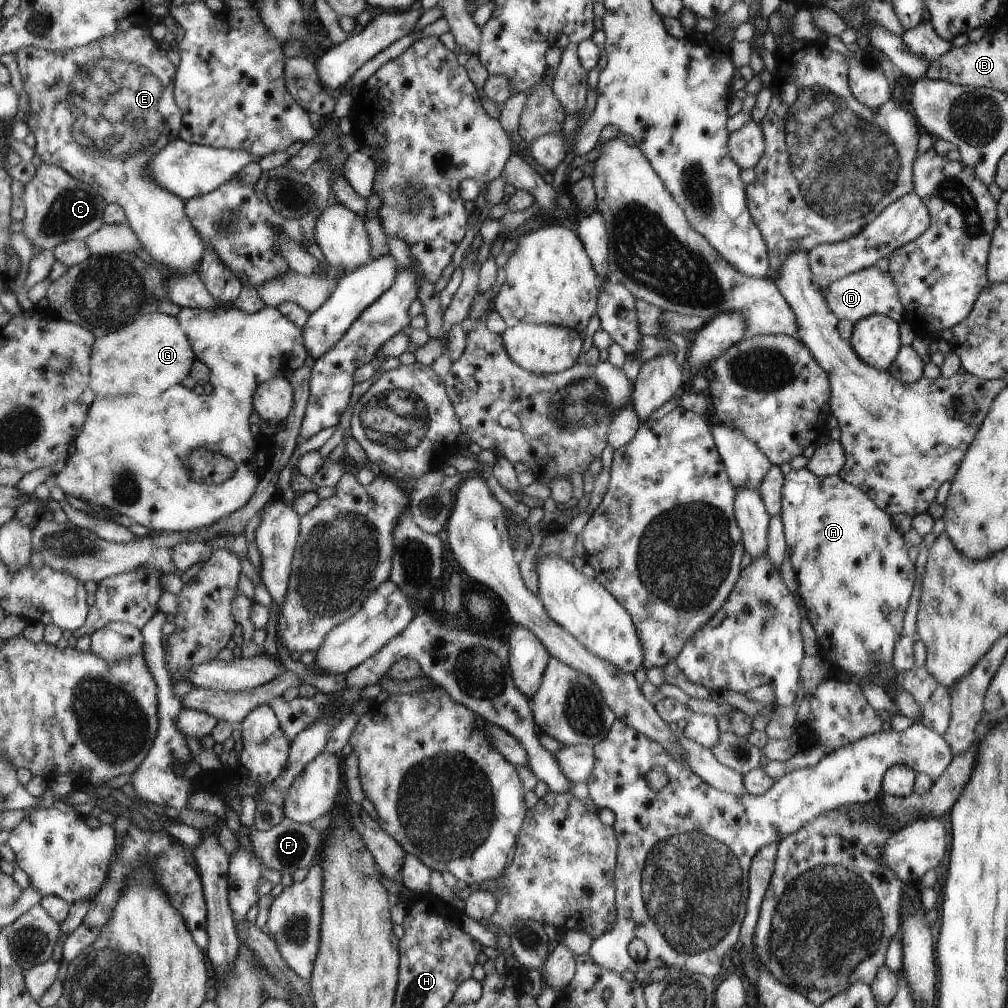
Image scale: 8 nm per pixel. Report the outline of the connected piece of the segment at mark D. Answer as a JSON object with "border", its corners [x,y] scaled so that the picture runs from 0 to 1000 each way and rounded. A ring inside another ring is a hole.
{"border":[[[862,263],[834,275],[830,279],[823,280],[816,290],[817,300],[821,304],[821,308],[824,308],[832,318],[838,316],[846,321],[850,317],[865,312],[875,312],[888,316],[888,319],[896,318],[897,310],[888,279],[884,276],[881,269],[875,270],[868,263]]]}

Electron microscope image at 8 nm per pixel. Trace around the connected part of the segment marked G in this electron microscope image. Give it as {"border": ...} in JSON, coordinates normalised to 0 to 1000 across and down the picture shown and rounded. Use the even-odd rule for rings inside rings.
{"border":[[[146,311],[120,327],[95,336],[91,345],[91,383],[96,392],[155,394],[182,379],[195,355],[181,319],[171,312]]]}

